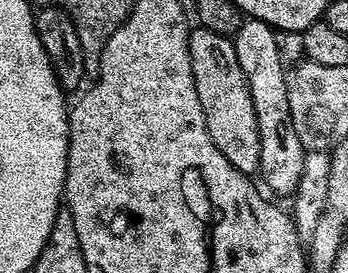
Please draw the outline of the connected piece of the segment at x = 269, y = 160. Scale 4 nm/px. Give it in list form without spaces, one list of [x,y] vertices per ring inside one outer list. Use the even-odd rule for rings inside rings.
[[[247,17],[233,38],[237,61],[241,61],[241,73],[245,73],[245,81],[249,85],[249,93],[253,97],[253,107],[257,113],[261,137],[259,171],[264,181],[277,194],[290,196],[301,180],[305,152],[301,141],[297,141],[297,129],[293,129],[293,117],[289,113],[287,71],[283,67],[283,51],[279,48],[280,36],[265,21]]]

